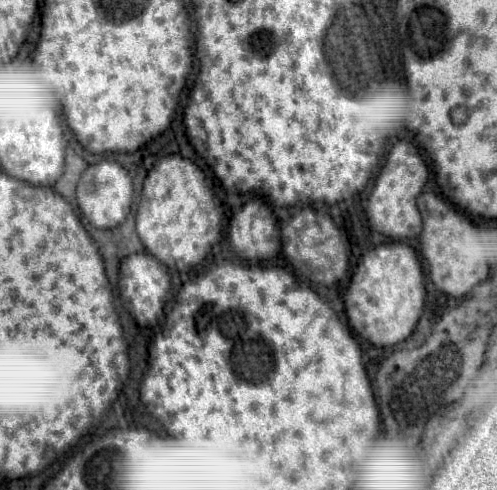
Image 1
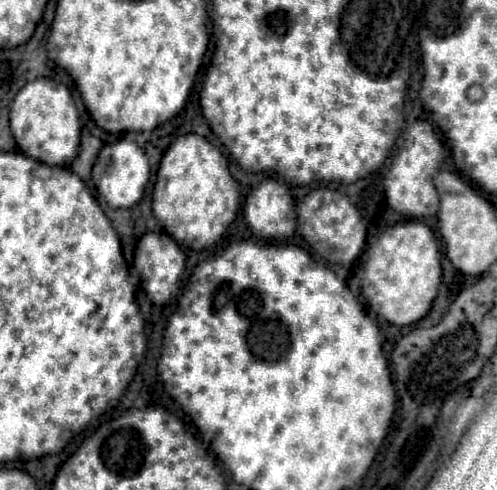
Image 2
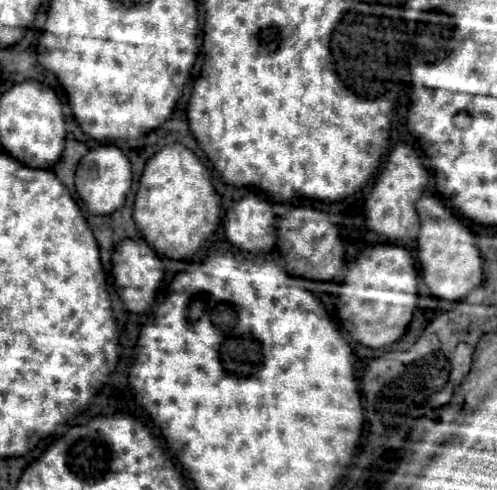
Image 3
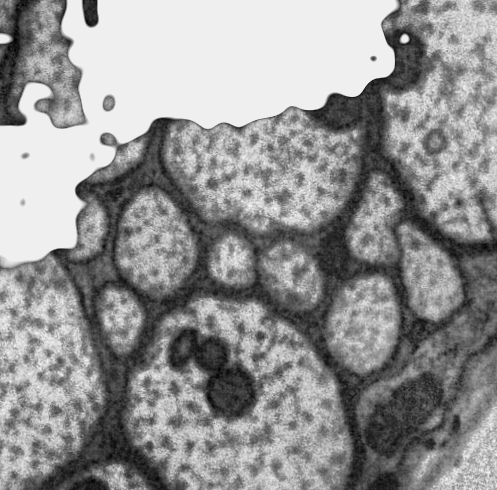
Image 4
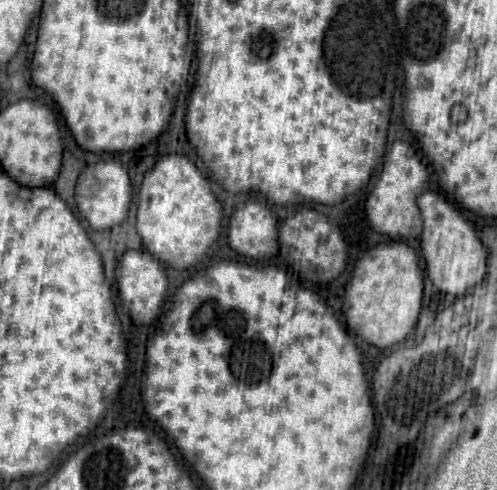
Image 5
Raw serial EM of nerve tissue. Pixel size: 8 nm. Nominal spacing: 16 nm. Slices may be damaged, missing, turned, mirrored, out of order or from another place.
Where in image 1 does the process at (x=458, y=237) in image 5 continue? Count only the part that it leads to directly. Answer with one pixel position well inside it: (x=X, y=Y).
(x=458, y=261)

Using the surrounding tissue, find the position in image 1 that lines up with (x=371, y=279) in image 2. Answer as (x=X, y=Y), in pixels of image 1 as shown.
(x=354, y=300)

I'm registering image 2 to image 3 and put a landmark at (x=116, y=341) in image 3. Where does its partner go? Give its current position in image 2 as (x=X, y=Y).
(x=142, y=334)

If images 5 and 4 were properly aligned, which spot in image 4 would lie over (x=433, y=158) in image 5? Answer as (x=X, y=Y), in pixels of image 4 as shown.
(x=410, y=186)

